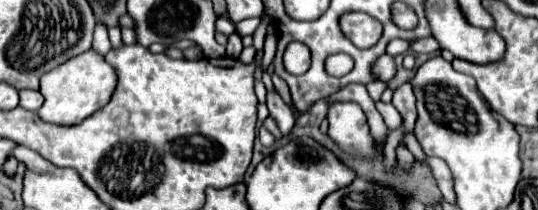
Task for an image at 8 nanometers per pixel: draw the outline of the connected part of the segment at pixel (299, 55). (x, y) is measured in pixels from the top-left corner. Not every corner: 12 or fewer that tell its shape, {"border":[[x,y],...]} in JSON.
{"border":[[292,41],[284,67],[292,75],[308,71],[310,53],[304,43]]}

